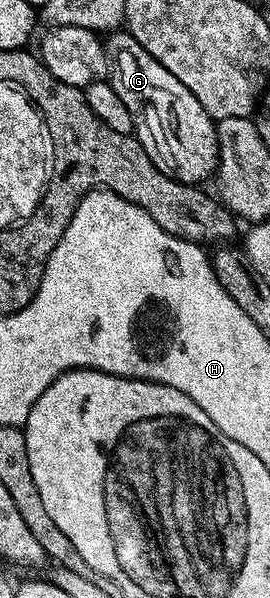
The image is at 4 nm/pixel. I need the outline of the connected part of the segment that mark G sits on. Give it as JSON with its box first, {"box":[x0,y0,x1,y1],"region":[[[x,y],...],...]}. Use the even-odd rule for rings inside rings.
{"box":[104,32,219,184],"region":[[[113,32],[104,39],[105,55],[109,58],[111,67],[107,81],[115,88],[115,96],[127,104],[127,112],[131,112],[135,137],[141,143],[141,147],[151,156],[155,168],[167,176],[176,178],[177,181],[186,184],[201,184],[204,178],[212,179],[217,169],[217,157],[219,156],[219,144],[217,143],[217,122],[195,100],[195,96],[159,60],[155,60],[133,39],[128,32]]]}

